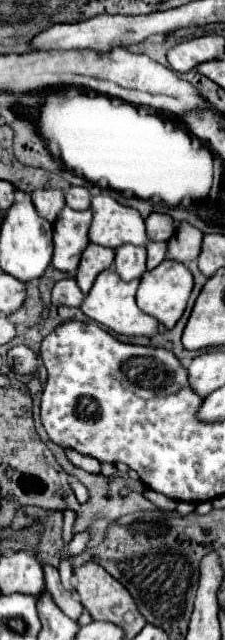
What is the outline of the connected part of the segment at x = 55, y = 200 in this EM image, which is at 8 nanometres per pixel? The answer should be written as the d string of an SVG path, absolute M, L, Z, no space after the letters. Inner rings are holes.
M34 190L30 194L30 200L34 204L34 208L38 210L38 214L42 218L46 218L48 222L54 222L58 212L66 206L64 204L64 192L62 190Z

